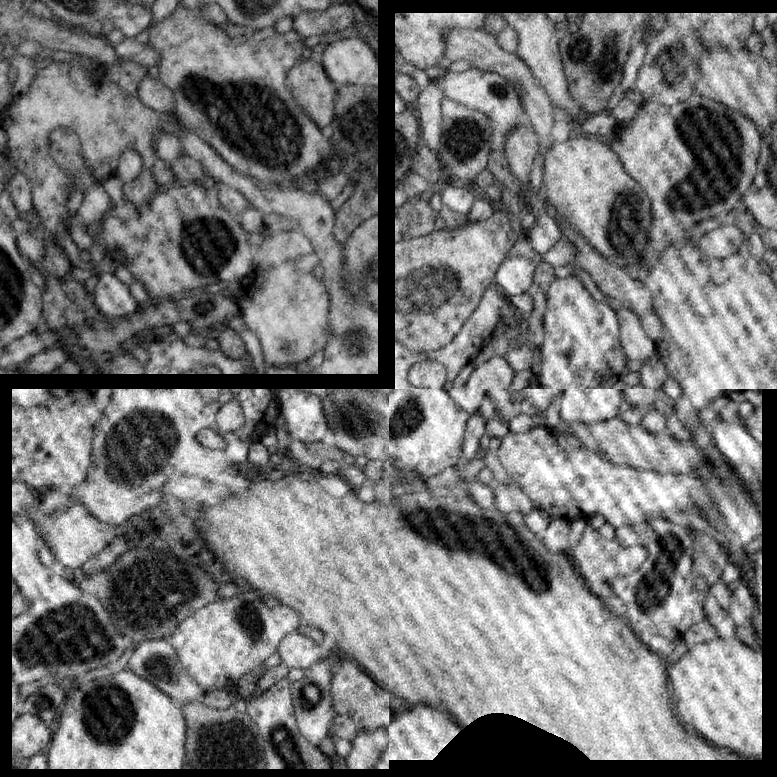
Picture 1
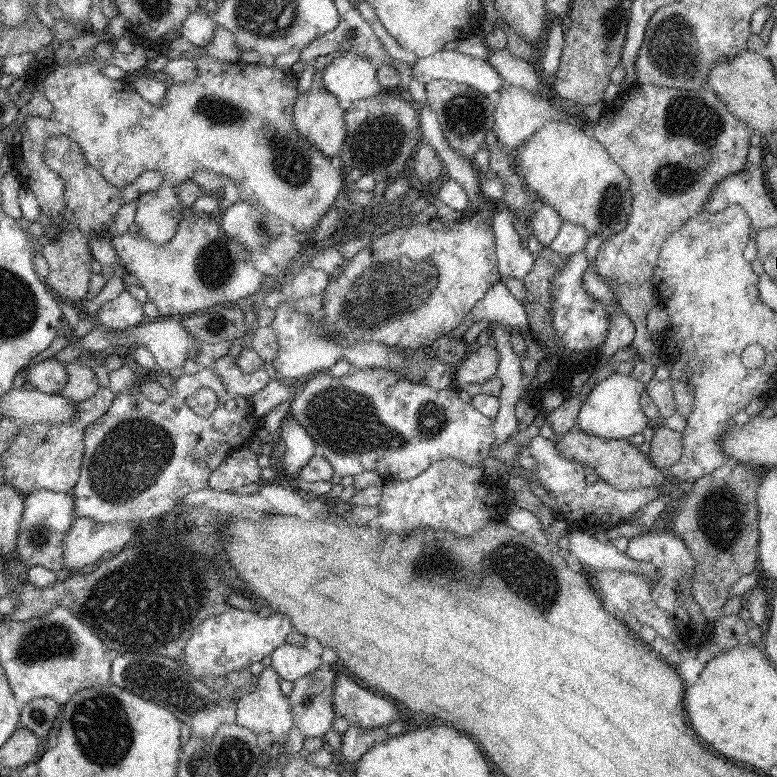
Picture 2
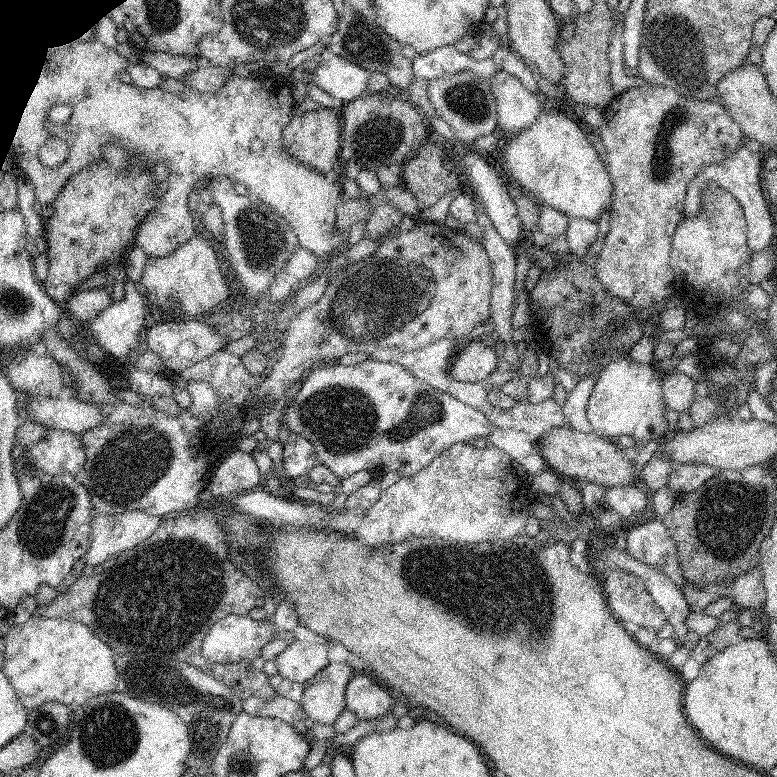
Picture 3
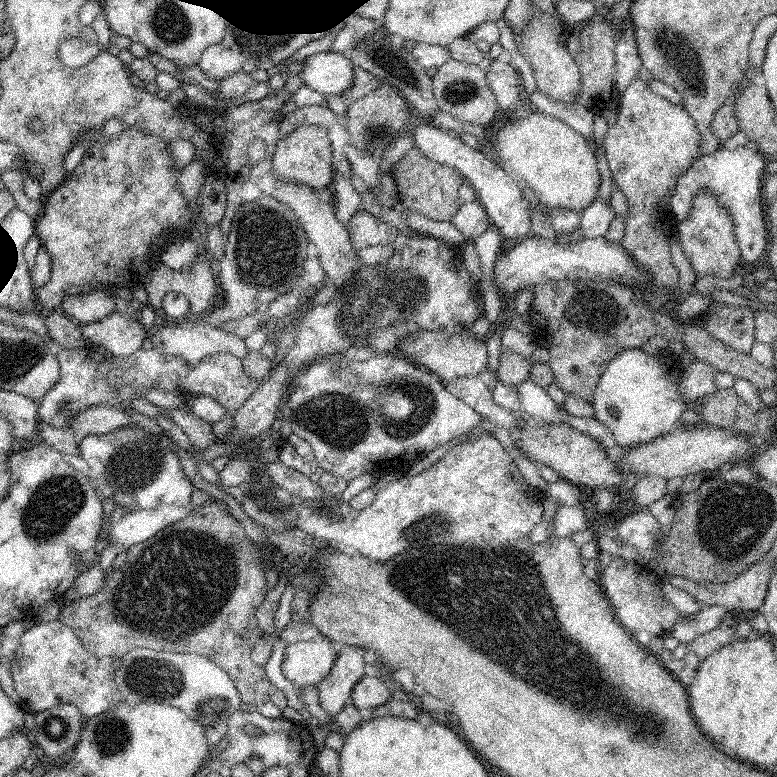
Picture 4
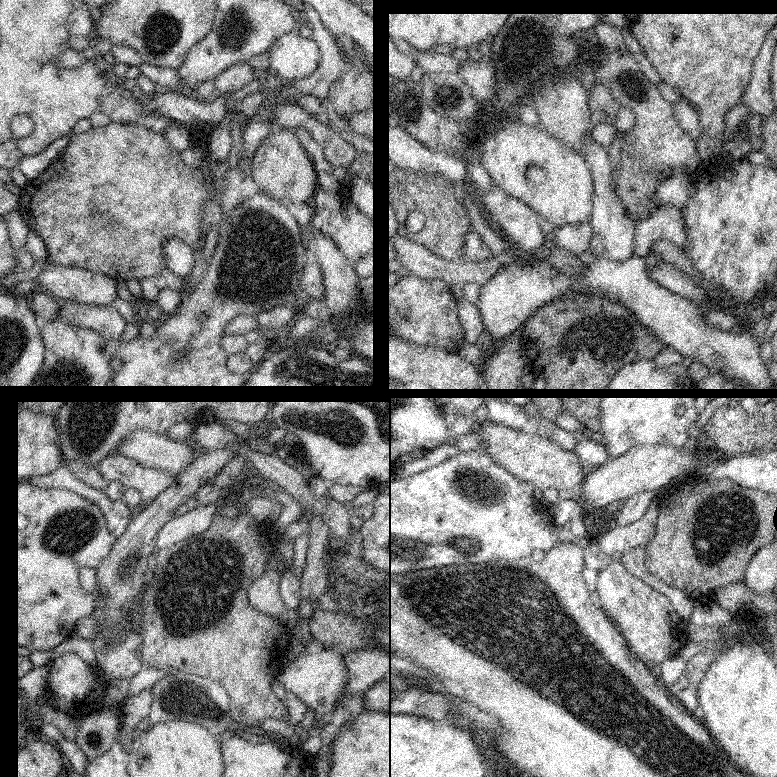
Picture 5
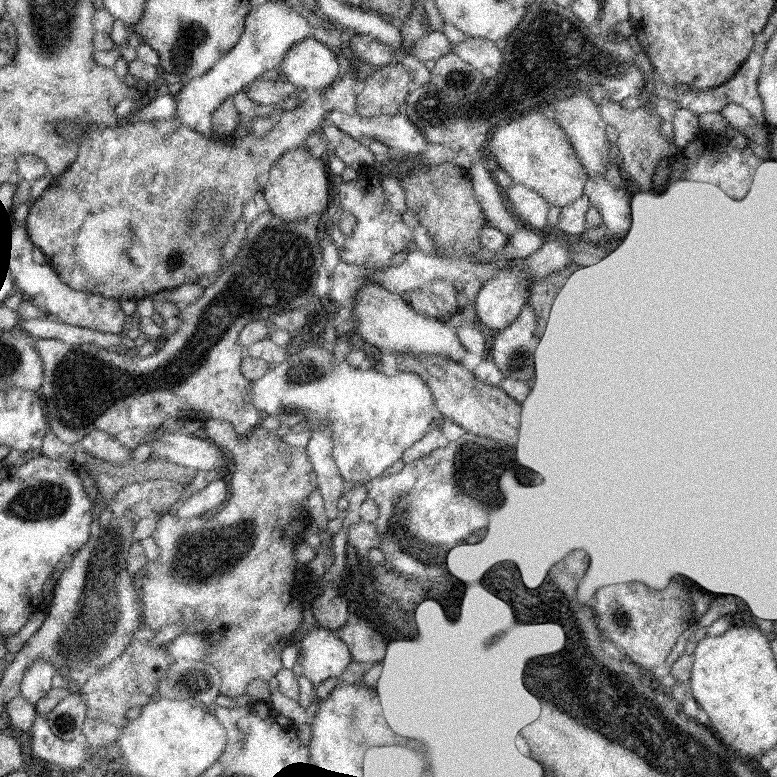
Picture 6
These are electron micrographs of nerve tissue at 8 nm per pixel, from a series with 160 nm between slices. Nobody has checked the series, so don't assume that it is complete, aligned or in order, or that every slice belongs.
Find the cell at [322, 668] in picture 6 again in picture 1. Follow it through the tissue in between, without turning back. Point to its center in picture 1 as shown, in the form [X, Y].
[297, 652]

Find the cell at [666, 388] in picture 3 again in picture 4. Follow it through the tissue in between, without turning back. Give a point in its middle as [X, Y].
[698, 379]

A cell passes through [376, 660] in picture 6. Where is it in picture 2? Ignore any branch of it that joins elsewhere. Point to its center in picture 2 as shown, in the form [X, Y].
[312, 704]

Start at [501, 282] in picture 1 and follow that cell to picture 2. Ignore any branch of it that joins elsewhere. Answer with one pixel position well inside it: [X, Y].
[513, 262]

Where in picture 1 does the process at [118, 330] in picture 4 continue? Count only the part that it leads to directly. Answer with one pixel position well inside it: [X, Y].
[111, 299]

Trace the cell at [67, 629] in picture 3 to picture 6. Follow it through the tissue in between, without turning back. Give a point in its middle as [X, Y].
[35, 685]

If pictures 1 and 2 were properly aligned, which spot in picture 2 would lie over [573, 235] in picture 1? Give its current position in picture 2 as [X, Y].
[567, 223]

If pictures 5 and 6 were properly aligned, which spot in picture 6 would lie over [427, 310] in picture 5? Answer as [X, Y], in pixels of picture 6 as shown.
[430, 288]

